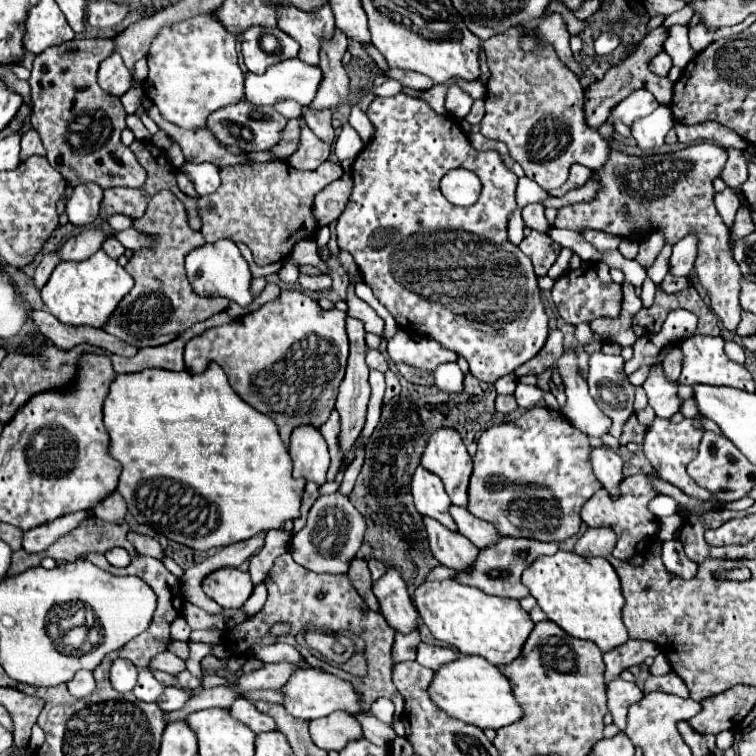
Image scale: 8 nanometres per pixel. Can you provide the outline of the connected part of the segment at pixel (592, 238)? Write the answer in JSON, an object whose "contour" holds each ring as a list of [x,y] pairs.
{"contour":[[[586,229],[586,231],[580,231],[580,235],[592,243],[596,249],[600,251],[606,251],[606,249],[616,249],[620,245],[620,237],[616,235],[610,235],[610,233],[604,233],[604,231],[592,231],[592,229]]]}

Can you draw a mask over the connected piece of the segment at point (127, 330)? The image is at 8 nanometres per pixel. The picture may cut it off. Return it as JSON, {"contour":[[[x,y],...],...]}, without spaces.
{"contour":[[[160,191],[152,197],[146,213],[142,219],[134,221],[132,225],[140,233],[154,237],[154,249],[138,249],[132,253],[126,271],[134,277],[136,285],[132,291],[122,299],[114,315],[110,317],[108,325],[104,327],[106,333],[134,345],[134,347],[156,347],[166,345],[180,337],[188,327],[198,321],[206,321],[208,317],[228,309],[226,299],[218,297],[198,297],[192,293],[192,287],[186,279],[184,259],[194,247],[202,247],[204,237],[198,231],[188,227],[184,205],[170,193]]]}

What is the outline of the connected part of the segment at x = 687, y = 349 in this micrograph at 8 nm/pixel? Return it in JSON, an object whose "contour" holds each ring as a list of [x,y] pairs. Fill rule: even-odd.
{"contour":[[[696,335],[696,337],[682,341],[680,349],[684,353],[684,369],[682,369],[682,375],[680,375],[678,381],[682,385],[702,383],[702,385],[718,385],[718,387],[720,385],[722,387],[736,387],[736,389],[744,389],[748,393],[754,391],[752,375],[746,371],[744,365],[738,365],[732,359],[728,359],[728,355],[724,353],[724,339],[722,337]]]}

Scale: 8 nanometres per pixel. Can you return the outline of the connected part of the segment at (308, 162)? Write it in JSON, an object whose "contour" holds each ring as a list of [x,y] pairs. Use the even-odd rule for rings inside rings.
{"contour":[[[310,129],[302,131],[300,149],[290,157],[294,169],[300,171],[314,171],[322,165],[330,155],[330,145],[324,145]]]}

